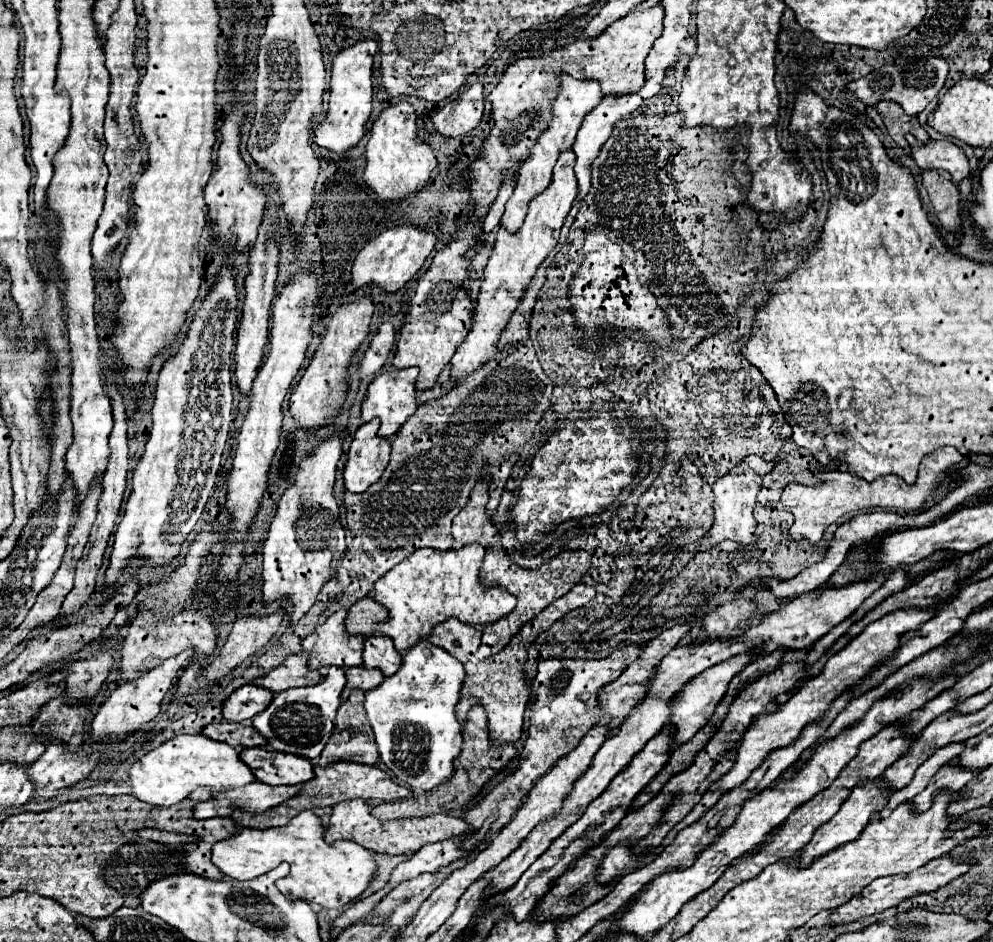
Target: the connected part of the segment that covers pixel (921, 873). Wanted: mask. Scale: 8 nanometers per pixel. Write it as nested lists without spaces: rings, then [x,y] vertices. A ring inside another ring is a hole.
[[[941,856],[937,860],[931,860],[929,864],[909,872],[909,874],[897,874],[897,876],[885,876],[885,878],[877,878],[875,882],[871,882],[859,896],[855,896],[853,900],[849,900],[847,904],[835,908],[829,916],[829,922],[831,924],[851,924],[851,922],[857,922],[859,918],[867,918],[867,916],[873,916],[877,912],[883,912],[887,908],[893,908],[913,896],[919,896],[919,894],[929,894],[929,892],[935,892],[939,888],[943,888],[945,884],[949,884],[951,880],[963,876],[965,872],[969,872],[973,862],[963,862],[963,860],[955,860],[953,856]]]

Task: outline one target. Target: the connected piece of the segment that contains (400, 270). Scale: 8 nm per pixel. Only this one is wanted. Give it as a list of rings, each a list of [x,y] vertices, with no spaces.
[[[397,226],[383,234],[379,234],[375,240],[367,242],[365,248],[357,254],[353,262],[353,286],[363,288],[369,284],[379,286],[383,292],[397,292],[401,290],[425,264],[427,256],[431,254],[435,246],[435,236],[431,232],[423,232],[415,226]]]

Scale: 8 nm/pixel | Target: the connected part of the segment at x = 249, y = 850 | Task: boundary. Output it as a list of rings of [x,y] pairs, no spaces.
[[[311,810],[299,812],[287,826],[283,828],[267,828],[267,830],[239,830],[239,834],[221,840],[213,846],[213,864],[229,878],[235,880],[253,880],[281,862],[291,866],[291,872],[285,880],[277,882],[281,894],[291,900],[315,902],[323,908],[341,908],[347,902],[359,898],[369,882],[377,874],[377,864],[373,854],[355,842],[335,842],[333,846],[325,842],[325,828],[321,818]]]

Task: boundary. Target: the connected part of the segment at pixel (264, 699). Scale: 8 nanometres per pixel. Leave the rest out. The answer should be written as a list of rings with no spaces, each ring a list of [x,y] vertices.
[[[255,684],[241,686],[223,704],[223,716],[229,722],[249,720],[249,718],[257,716],[259,712],[263,712],[271,704],[273,696],[275,696],[273,692],[269,692],[261,686],[255,686]]]

